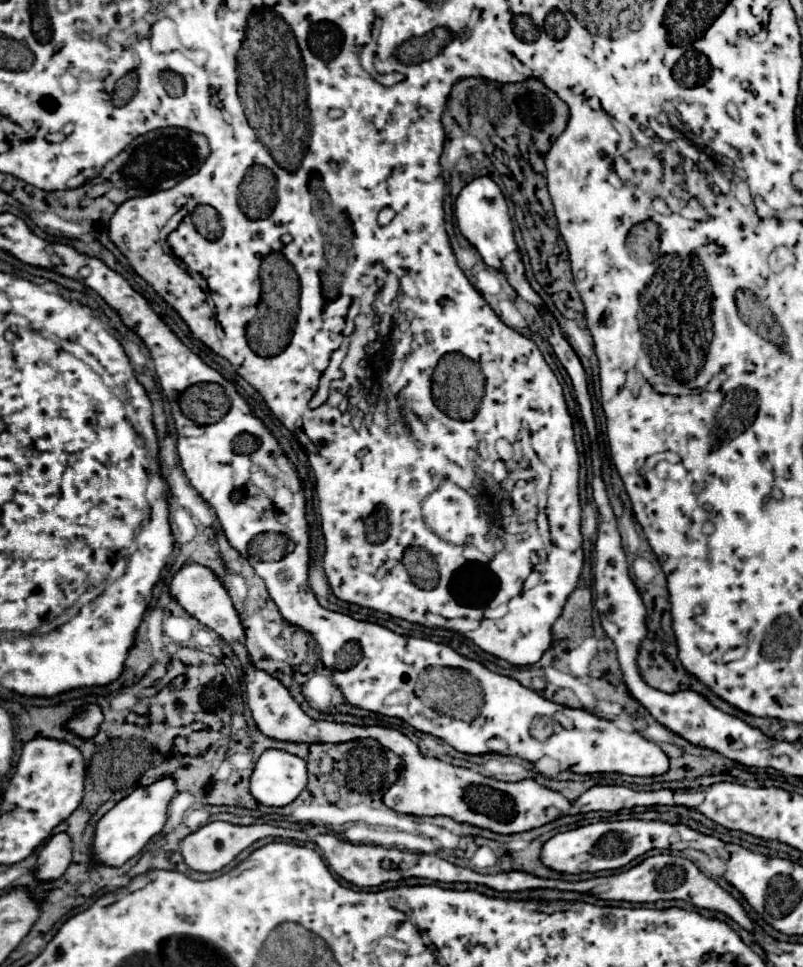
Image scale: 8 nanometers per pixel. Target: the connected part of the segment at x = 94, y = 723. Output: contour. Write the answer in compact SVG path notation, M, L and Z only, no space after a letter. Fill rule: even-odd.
M88 705L84 713L76 715L76 719L72 719L68 723L68 727L76 735L80 735L84 739L90 739L90 737L94 737L98 733L100 723L102 723L102 711L100 711L100 707L98 705Z

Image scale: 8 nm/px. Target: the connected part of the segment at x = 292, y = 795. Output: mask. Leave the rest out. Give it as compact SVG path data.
M266 749L250 777L250 793L256 801L272 807L292 803L308 783L306 761L282 751Z

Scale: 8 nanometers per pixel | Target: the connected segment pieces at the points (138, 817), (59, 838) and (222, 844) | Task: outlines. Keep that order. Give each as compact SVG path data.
M162 777L146 787L136 787L128 797L118 801L96 825L94 833L94 861L112 867L124 865L130 857L138 855L142 847L162 831L166 823L166 809L176 793L176 783L172 777Z
M56 833L40 849L36 863L36 877L40 881L50 881L62 877L72 861L72 841L66 833Z
M212 821L182 839L182 857L184 857L186 865L192 867L194 871L214 873L214 871L220 871L222 867L226 867L240 851L244 851L246 847L250 847L254 841L258 841L262 837L286 837L286 839L300 839L300 841L308 839L308 835L304 831L292 831L292 829L266 825L266 823L264 825L234 825L234 823L226 823L226 821Z

